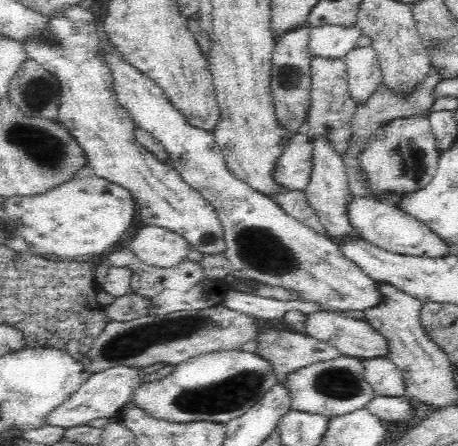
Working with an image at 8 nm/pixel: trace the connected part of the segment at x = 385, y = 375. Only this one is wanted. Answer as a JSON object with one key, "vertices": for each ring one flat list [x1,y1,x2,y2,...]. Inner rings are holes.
{"vertices":[[388,356,363,359,363,375,376,396,403,397,406,394,404,376]]}

